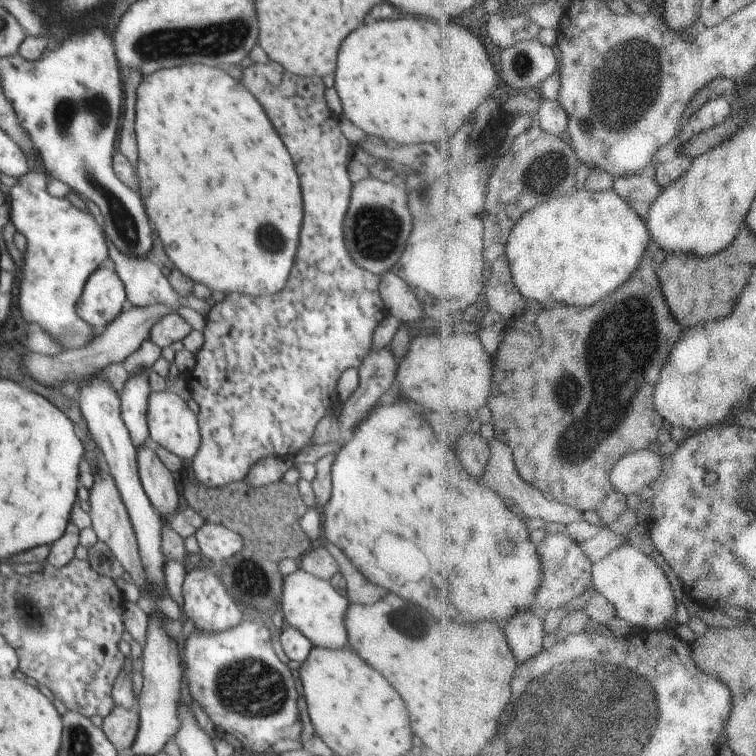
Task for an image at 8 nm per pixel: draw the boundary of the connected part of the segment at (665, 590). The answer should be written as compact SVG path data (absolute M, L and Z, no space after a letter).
M626 544L600 562L593 563L593 587L616 606L617 616L630 622L634 628L662 632L668 628L666 623L670 620L672 624L677 616L678 600L670 578L652 556L636 545Z

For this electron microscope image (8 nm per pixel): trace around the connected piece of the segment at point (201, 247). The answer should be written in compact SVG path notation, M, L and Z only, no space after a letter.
M197 62L182 64L174 68L162 68L148 76L143 76L140 86L136 89L135 133L138 138L140 196L142 196L145 211L150 216L150 222L154 224L153 230L156 230L164 252L175 268L194 283L204 284L212 291L240 292L240 294L263 297L279 293L284 289L288 274L292 269L304 218L302 189L286 145L278 136L262 105L241 81L235 80L219 67L210 67Z

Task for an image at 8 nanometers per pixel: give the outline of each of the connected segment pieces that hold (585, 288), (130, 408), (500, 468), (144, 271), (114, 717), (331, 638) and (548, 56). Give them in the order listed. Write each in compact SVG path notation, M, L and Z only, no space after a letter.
M587 186L571 194L550 200L528 212L514 228L508 242L508 256L518 290L529 302L569 304L577 307L594 306L617 292L634 277L644 262L652 242L643 212L634 210L616 190L596 192Z
M142 368L140 372L129 376L120 398L122 420L130 432L130 438L136 450L150 442L146 410L148 396L152 390L148 382L148 374L146 368Z
M492 438L489 441L493 454L492 460L488 462L486 474L484 474L482 479L486 485L496 490L504 498L512 498L516 504L523 507L523 512L527 515L527 518L543 518L546 522L560 522L566 525L578 522L583 518L584 512L582 510L575 506L558 502L558 500L542 492L540 488L534 486L531 482L528 482L520 474L520 470L516 466L516 455L512 446L508 446L506 442L502 442L498 438Z
M106 236L106 246L108 246L109 257L112 258L115 264L115 271L118 274L118 278L122 280L122 284L125 286L126 298L128 302L132 302L134 307L147 307L150 305L164 304L170 308L170 311L178 311L182 307L190 307L198 313L206 316L210 312L210 306L206 303L205 299L199 299L195 295L192 296L180 296L168 280L168 277L164 276L160 271L161 268L155 263L144 256L133 256L132 254L123 254L112 244L110 238Z
M115 705L114 710L103 718L103 731L112 742L118 755L129 754L136 734L138 734L138 711L136 706L130 709Z
M298 569L285 576L277 610L283 616L285 626L296 628L310 640L313 647L342 649L348 643L344 614L349 603L347 597L336 592L330 581Z
M525 40L502 52L502 69L506 83L524 93L543 84L558 69L554 46L540 40Z

